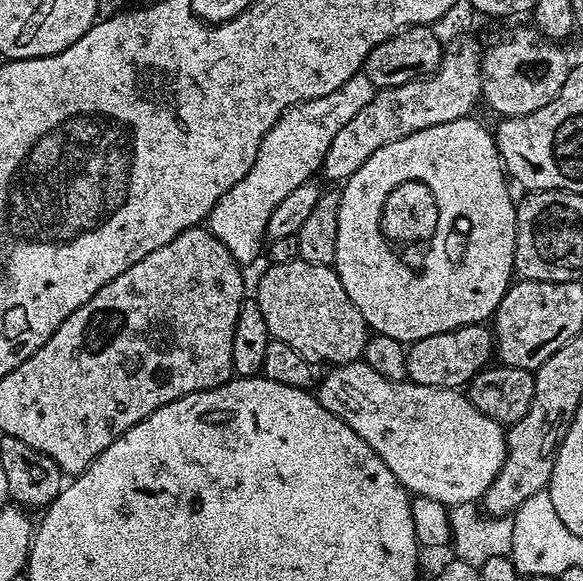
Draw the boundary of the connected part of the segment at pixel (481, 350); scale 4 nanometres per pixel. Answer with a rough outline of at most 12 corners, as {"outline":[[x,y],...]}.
{"outline":[[484,324],[408,346],[406,378],[468,386],[495,353]]}

